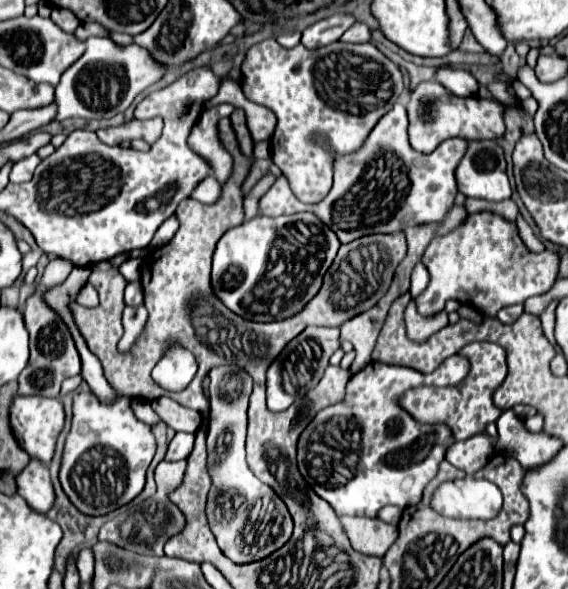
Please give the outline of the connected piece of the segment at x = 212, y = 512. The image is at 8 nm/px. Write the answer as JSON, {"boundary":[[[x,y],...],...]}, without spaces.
{"boundary":[[[219,366],[209,372],[209,378],[211,414],[207,432],[207,470],[211,478],[211,490],[207,500],[207,520],[225,556],[237,564],[249,564],[279,550],[291,538],[293,520],[283,502],[277,502],[277,510],[281,512],[273,512],[269,518],[257,518],[257,522],[249,518],[249,514],[261,508],[267,498],[275,496],[275,492],[249,470],[245,460],[247,406],[253,386],[251,376],[237,366]]]}

